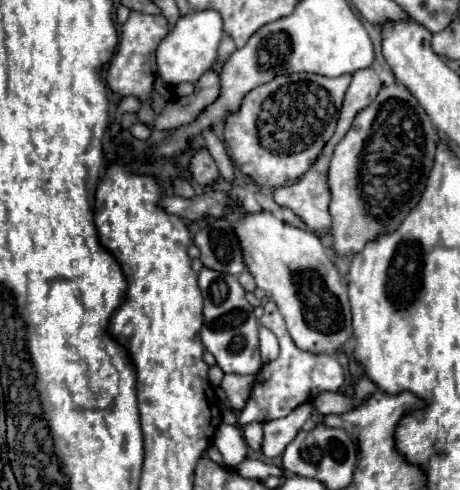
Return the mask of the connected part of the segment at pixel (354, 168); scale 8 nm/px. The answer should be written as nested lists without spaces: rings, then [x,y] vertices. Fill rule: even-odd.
[[[399,82],[391,86],[383,86],[375,100],[363,108],[345,138],[335,146],[331,166],[329,166],[329,186],[331,186],[331,204],[329,212],[333,216],[331,238],[337,254],[351,258],[355,252],[361,252],[367,240],[383,232],[393,232],[399,226],[399,220],[407,216],[407,212],[417,204],[419,192],[423,192],[423,184],[427,180],[427,172],[433,164],[437,128],[431,124],[425,110],[417,104],[413,94]]]

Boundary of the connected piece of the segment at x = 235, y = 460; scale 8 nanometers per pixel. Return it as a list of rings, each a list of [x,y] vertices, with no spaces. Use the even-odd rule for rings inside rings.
[[[221,424],[215,432],[213,444],[219,448],[219,452],[223,454],[223,460],[229,468],[235,468],[237,464],[241,464],[247,458],[247,446],[243,444],[239,426]]]

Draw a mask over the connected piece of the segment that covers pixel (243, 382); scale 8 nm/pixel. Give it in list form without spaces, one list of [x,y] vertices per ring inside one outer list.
[[[225,374],[223,376],[221,388],[227,392],[227,398],[233,398],[233,400],[239,398],[239,406],[231,406],[231,410],[239,412],[243,408],[243,404],[249,398],[253,380],[255,380],[255,376],[235,376],[235,374]]]

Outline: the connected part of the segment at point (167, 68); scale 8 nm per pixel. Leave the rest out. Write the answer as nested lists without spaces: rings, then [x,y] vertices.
[[[201,10],[181,16],[157,48],[157,68],[163,82],[173,86],[181,82],[195,84],[203,76],[203,72],[207,72],[217,60],[217,48],[221,36],[223,36],[223,24],[221,14],[217,10]]]

